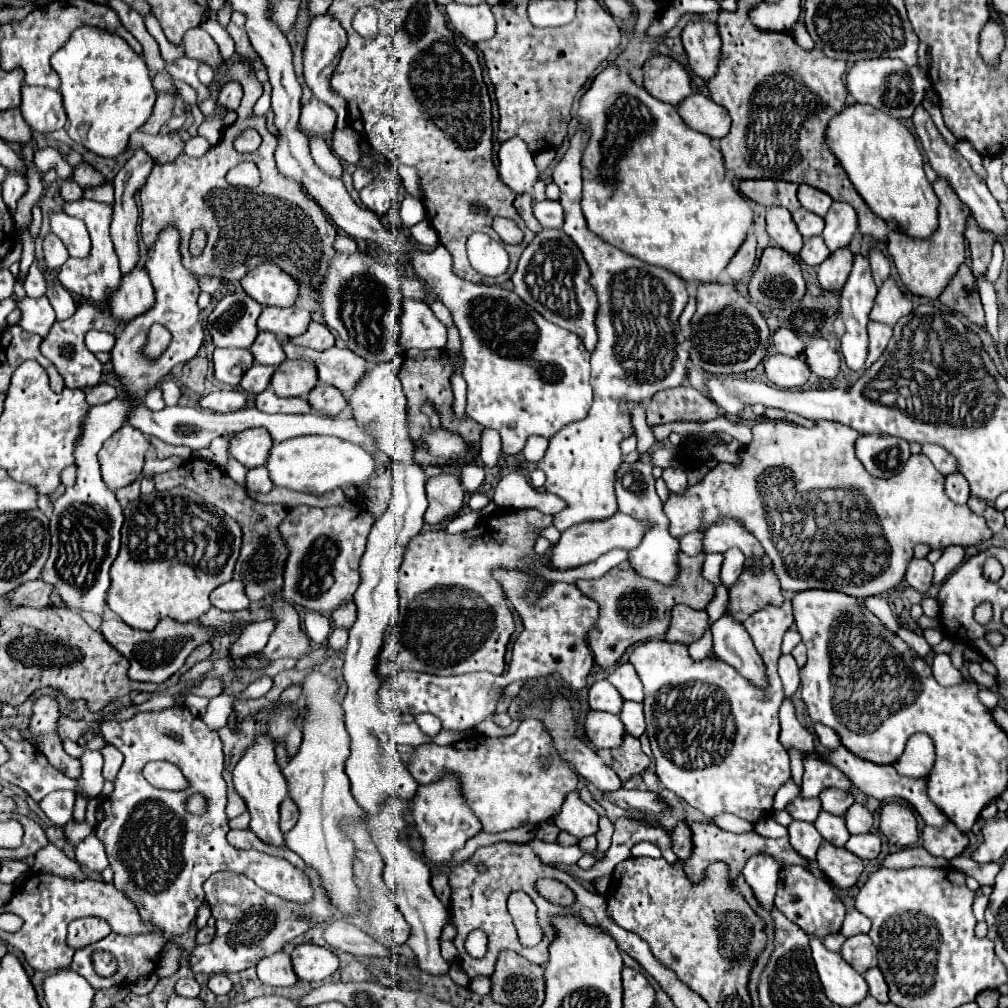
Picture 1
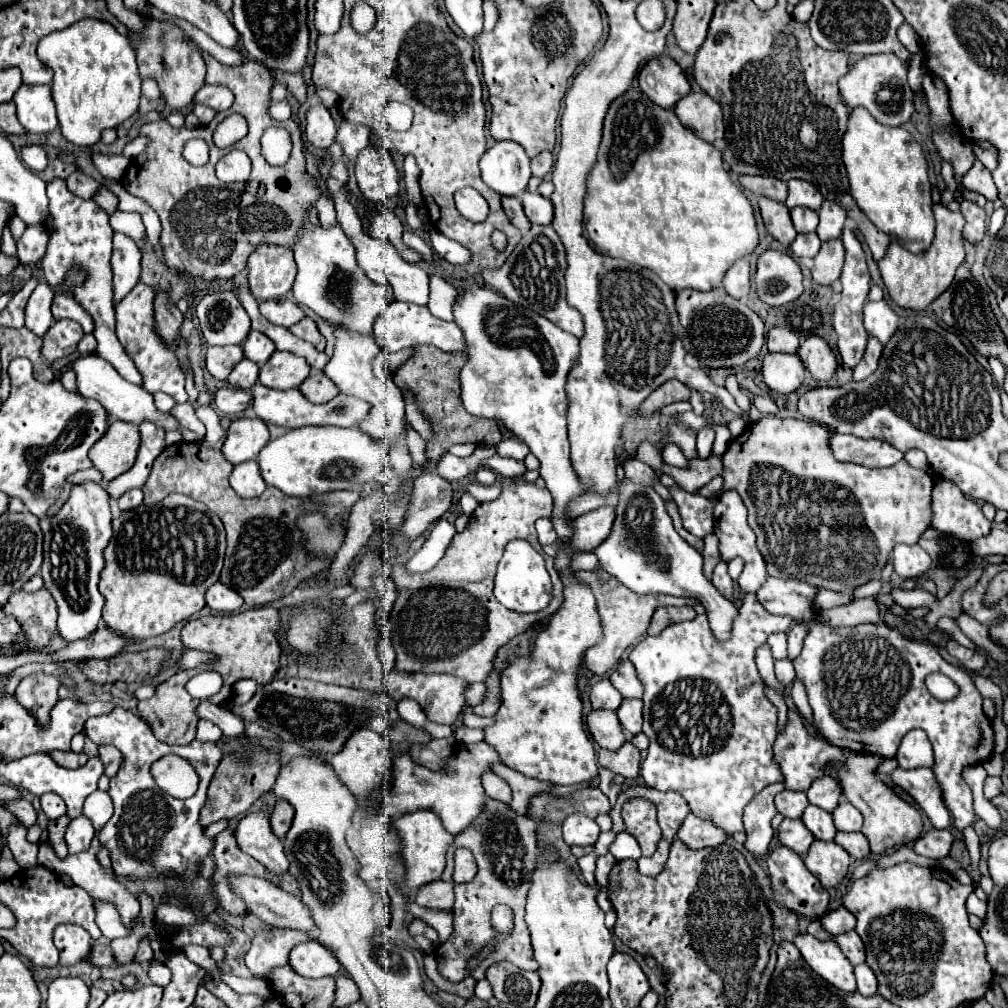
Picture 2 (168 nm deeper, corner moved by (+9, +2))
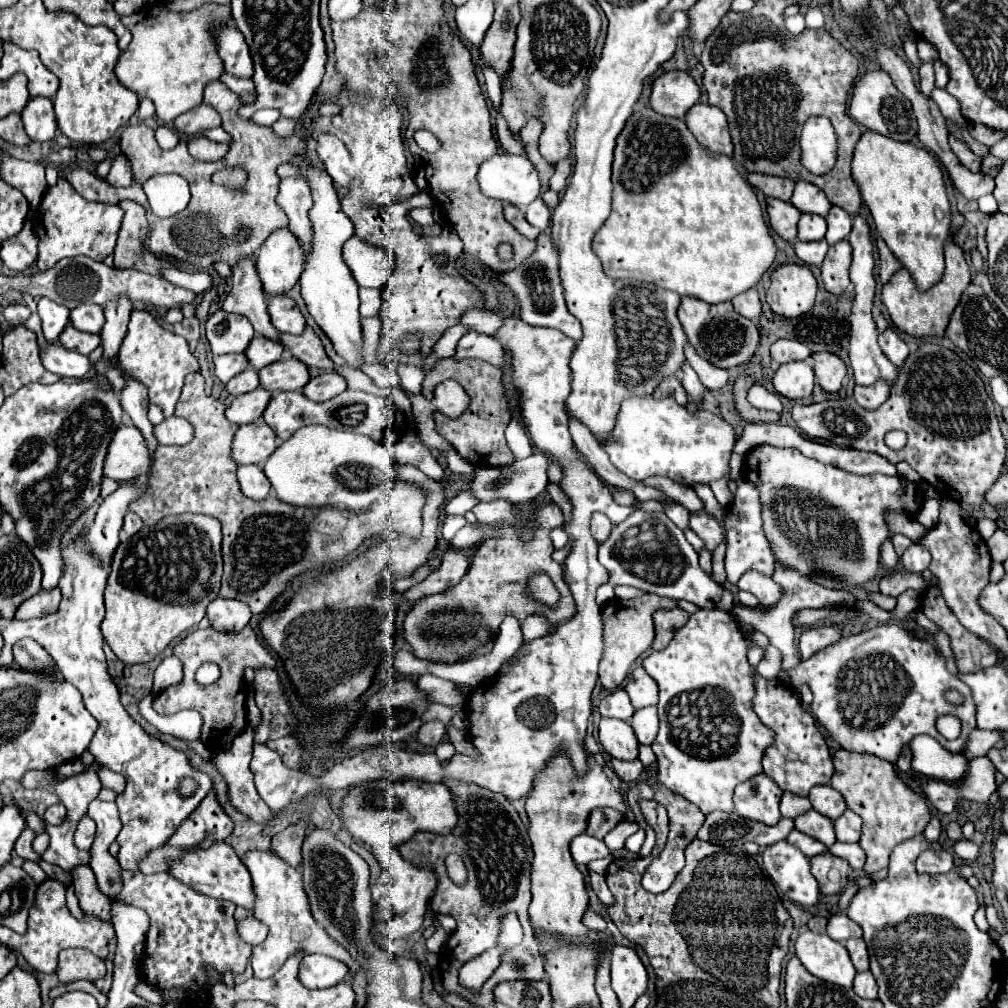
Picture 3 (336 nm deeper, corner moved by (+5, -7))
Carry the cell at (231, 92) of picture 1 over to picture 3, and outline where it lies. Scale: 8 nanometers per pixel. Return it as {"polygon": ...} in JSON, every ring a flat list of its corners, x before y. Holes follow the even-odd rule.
{"polygon":[[202,102,200,106,192,108,190,112,186,114,180,114,174,122,174,128,180,132,180,134,190,134,188,138,192,136,198,136,204,128,216,128,220,126,220,114,214,106]]}

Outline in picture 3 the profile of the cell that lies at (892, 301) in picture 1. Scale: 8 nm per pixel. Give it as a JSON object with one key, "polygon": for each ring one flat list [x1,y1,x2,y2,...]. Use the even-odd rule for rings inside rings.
{"polygon":[[888,326,888,328,878,336,878,344,880,344,882,352,886,354,886,358,888,358,892,364,896,364,896,366,904,364,904,358,908,356,908,346,906,346,906,342,892,330,892,326]]}

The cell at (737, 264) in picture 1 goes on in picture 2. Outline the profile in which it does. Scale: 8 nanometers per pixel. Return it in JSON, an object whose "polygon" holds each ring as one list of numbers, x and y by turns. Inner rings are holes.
{"polygon":[[740,259,738,263,734,263,726,277,724,277,724,289,734,297,734,299,742,299,750,293,750,263,748,259]]}

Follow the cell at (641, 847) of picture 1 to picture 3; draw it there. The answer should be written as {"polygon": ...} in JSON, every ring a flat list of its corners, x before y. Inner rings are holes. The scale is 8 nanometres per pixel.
{"polygon":[[580,834,576,836,572,842,570,842,570,852,572,852,572,858,576,864,588,864,590,860,596,860,596,858,606,858,606,856,612,856,612,858,626,858,626,860,632,860,634,854,628,852,628,850,618,850,618,852,610,852,608,846,594,838,594,836,588,836,588,834]]}

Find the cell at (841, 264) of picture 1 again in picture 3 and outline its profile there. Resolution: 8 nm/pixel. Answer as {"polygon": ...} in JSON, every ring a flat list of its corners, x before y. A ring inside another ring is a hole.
{"polygon":[[842,240,840,244,830,246,828,256,824,258,824,264,822,264,822,282,828,292,842,294,848,288,850,258,852,258,852,246,848,244,848,240]]}

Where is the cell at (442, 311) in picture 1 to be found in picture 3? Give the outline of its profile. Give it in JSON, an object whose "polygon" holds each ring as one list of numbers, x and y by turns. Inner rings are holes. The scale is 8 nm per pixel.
{"polygon":[[472,308,468,312,462,314,460,318,460,324,468,326,470,330,476,330,476,332,484,332,484,334,494,334,496,328,500,328,500,314,494,314,486,308]]}

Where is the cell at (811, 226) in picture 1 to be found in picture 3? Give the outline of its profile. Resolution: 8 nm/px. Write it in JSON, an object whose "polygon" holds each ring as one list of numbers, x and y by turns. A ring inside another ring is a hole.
{"polygon":[[802,214,798,222,798,240,814,242,822,240,826,234,826,220,816,214]]}

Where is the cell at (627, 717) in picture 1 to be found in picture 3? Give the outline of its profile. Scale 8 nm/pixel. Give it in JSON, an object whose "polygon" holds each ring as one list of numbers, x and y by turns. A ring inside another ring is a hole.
{"polygon":[[646,706,634,712,630,718,630,726,634,728,634,734,640,744,652,744,658,732,658,716,656,716,656,706]]}

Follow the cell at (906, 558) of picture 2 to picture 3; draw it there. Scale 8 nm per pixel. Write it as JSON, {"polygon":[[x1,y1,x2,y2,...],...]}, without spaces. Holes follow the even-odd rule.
{"polygon":[[918,542,902,554,902,568,910,574,922,574,930,566,930,552]]}

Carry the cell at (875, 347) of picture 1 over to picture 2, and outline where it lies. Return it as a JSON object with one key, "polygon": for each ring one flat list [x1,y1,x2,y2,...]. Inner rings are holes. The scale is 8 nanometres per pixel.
{"polygon":[[870,337,866,355,864,355,864,359,862,359,862,361,856,365,856,369,854,369,854,381,864,381,864,379,868,379,868,375,872,375,872,371,876,371,878,361,880,361,880,355,882,355,882,345,878,343,878,339]]}

